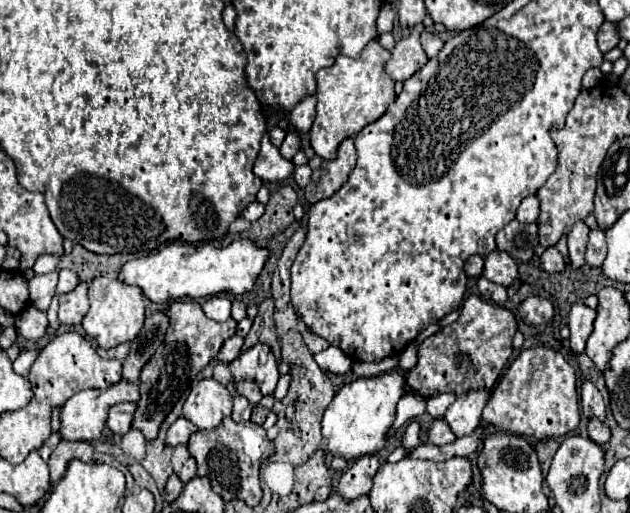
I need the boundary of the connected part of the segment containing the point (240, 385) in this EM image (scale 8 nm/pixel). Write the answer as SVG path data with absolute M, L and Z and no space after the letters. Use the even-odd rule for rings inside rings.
M244 380L244 382L234 382L234 388L236 388L236 392L238 392L240 396L248 398L250 404L258 404L260 398L262 398L262 394L260 394L260 390L258 390L258 386L256 386L254 382L248 382L248 380Z

